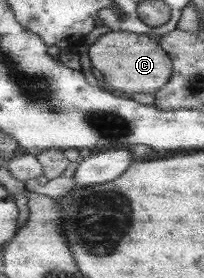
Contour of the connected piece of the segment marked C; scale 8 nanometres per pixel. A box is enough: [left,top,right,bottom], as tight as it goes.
[89,30,175,95]

